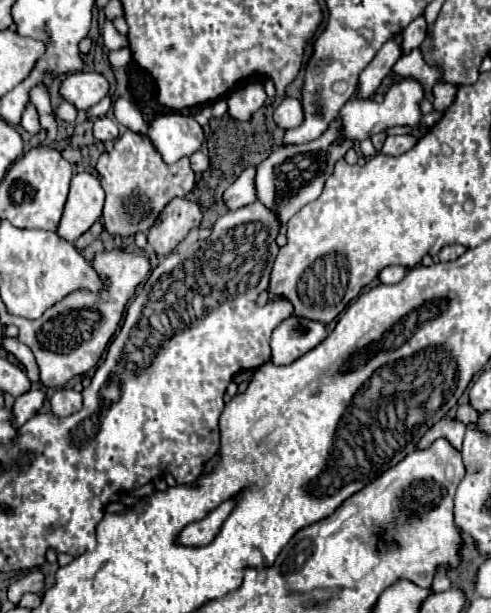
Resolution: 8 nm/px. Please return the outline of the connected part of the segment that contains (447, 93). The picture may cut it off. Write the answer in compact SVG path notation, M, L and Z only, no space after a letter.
M436 84L436 88L432 90L432 94L434 94L434 100L432 100L434 110L444 112L452 104L452 100L454 100L456 86L454 84Z

